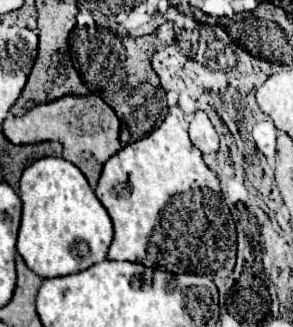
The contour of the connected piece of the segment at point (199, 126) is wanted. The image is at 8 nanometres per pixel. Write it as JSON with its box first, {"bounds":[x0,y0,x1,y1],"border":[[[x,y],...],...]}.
{"bounds":[190,111,221,153],"border":[[[198,111],[190,123],[190,141],[204,153],[218,153],[221,139],[206,113]]]}

